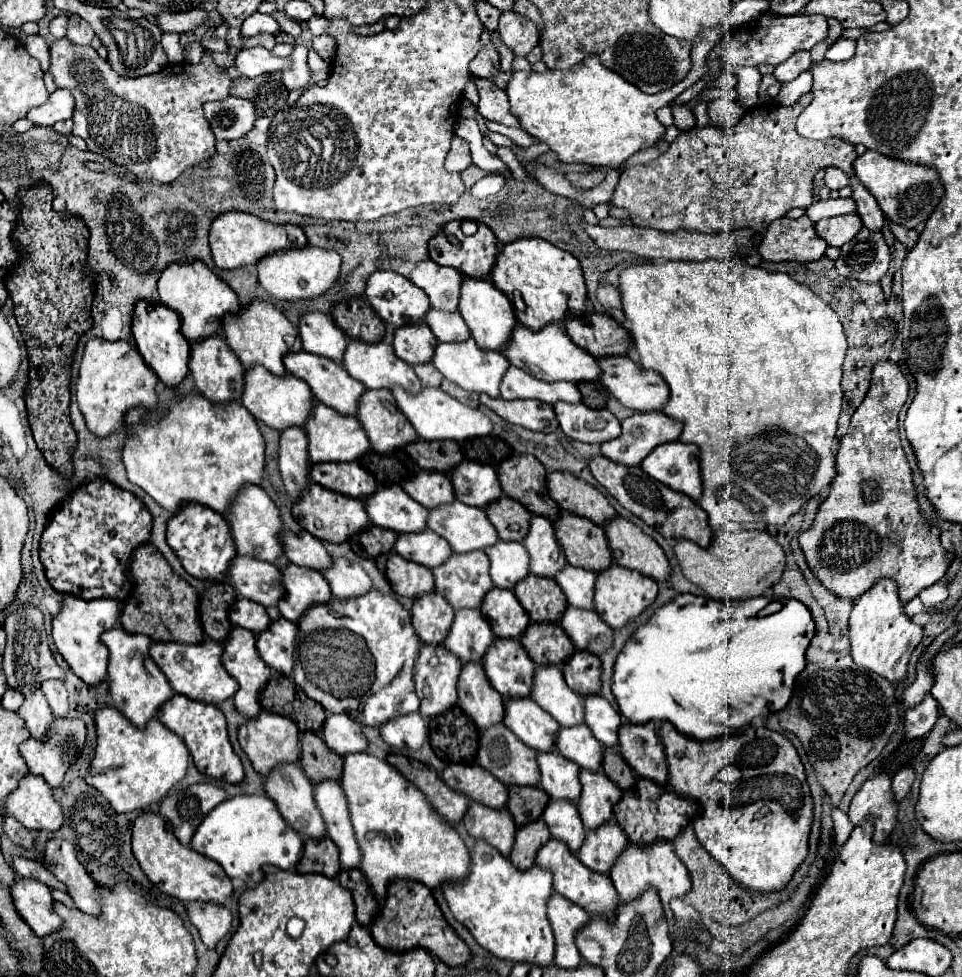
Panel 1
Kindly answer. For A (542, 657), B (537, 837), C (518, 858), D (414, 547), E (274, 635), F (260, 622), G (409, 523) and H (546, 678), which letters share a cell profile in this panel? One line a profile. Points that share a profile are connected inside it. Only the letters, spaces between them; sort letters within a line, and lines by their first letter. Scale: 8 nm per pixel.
A
B C
D
E
F
G
H

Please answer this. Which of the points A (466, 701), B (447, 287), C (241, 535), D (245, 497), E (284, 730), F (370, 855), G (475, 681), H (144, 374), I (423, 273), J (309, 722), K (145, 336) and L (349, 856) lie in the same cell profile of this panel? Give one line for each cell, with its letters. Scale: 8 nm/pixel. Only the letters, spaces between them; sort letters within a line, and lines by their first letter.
A G
B I
C D
E
F
H
J
K
L

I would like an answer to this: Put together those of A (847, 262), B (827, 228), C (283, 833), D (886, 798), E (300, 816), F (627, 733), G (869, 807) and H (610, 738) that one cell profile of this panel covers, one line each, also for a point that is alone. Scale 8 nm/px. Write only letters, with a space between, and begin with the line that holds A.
A
B
C
D G
E
F
H

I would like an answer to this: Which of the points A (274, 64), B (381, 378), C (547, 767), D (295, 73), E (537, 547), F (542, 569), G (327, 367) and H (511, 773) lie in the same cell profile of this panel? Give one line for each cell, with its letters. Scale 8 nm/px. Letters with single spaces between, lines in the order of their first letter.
A
B
C
D
E F
G
H

